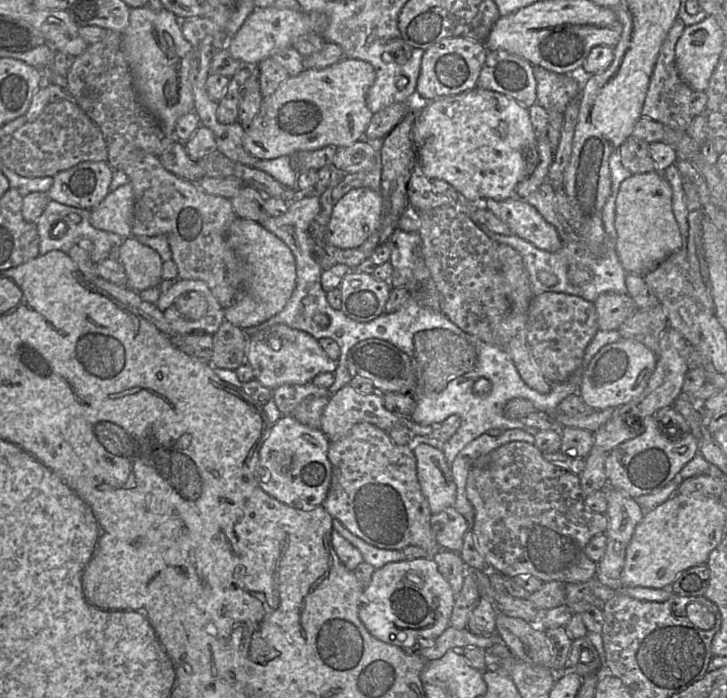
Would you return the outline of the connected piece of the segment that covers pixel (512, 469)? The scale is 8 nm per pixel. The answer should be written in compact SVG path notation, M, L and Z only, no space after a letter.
M524 441L509 442L488 454L478 457L468 472L466 482L466 496L474 509L474 523L472 532L475 536L479 551L485 559L487 566L506 577L515 577L521 574L529 574L537 577L543 582L561 581L564 583L584 583L596 578L597 563L585 554L585 547L590 539L600 533L604 533L608 518L606 513L598 513L591 510L586 504L580 486L580 476L562 466L553 464L544 459L542 452L534 445Z

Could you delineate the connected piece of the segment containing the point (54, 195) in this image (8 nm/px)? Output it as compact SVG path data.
M105 161L80 162L55 174L46 194L60 204L91 210L109 193L112 170Z

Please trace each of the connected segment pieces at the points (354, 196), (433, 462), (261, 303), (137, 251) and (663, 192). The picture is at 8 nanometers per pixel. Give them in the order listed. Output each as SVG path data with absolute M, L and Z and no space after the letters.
M350 190L333 206L326 230L328 243L342 249L362 245L379 228L382 203L380 192Z
M419 444L413 452L417 463L417 478L432 514L454 506L457 486L443 451L428 444Z
M235 218L227 232L227 243L232 252L245 262L245 281L236 301L224 309L224 320L248 329L284 308L295 289L296 262L291 250L280 238L253 220Z
M128 237L122 239L116 251L126 274L128 288L140 292L159 286L163 260L155 250Z
M662 172L633 174L622 181L615 203L614 247L626 273L644 276L682 247L672 211L672 188Z

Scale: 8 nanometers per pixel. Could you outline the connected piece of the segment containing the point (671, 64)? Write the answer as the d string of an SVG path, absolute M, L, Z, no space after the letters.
M677 17L661 44L654 69L650 76L641 116L661 122L672 129L686 132L693 119L690 112L690 103L694 90L681 79L675 63L675 45L684 28L685 24Z

